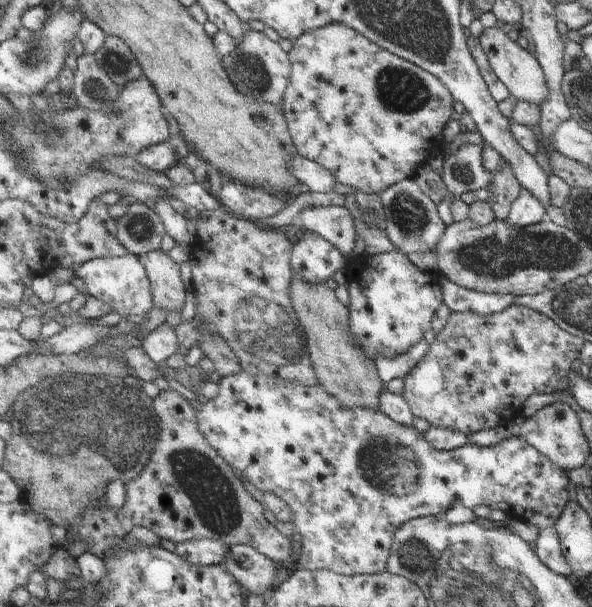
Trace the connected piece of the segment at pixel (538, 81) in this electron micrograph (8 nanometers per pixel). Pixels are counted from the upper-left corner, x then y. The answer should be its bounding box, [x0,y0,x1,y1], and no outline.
[479,28,547,107]

